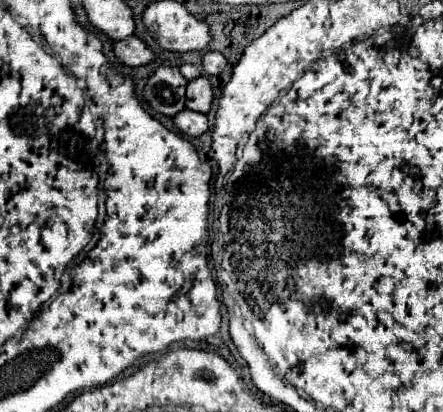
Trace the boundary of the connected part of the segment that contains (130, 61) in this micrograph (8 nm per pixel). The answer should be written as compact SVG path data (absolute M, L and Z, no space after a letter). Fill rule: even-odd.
M134 35L126 37L122 41L116 41L114 55L122 65L128 65L128 67L140 67L140 65L146 65L154 59L152 49L148 49L146 43Z

